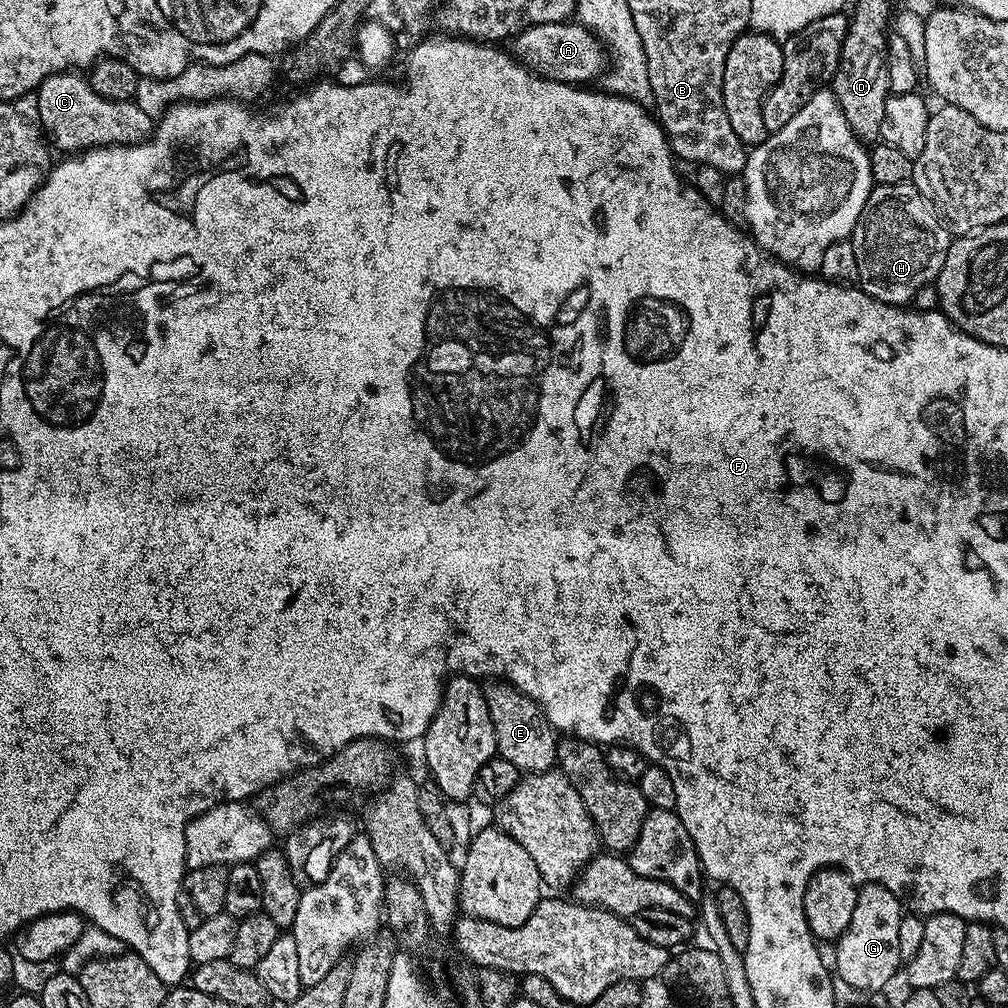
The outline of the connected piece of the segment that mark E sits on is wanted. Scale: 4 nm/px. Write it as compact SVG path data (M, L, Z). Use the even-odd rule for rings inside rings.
M503 678L485 683L483 690L490 710L490 722L494 722L498 755L506 758L506 762L514 762L514 766L524 774L549 771L556 764L558 736L540 706Z

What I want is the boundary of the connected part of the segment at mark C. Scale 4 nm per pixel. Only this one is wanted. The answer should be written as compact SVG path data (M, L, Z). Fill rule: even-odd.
M72 70L45 78L36 89L34 99L40 115L39 127L46 133L51 147L61 148L64 154L79 154L97 146L143 144L154 131L153 117L146 115L132 100L102 98L94 94L83 75Z

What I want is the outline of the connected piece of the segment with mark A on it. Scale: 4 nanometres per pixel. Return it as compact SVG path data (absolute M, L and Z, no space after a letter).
M579 22L531 24L528 28L521 28L511 43L511 51L525 68L537 76L559 80L561 84L583 85L588 82L584 80L601 71L606 58L600 40Z

